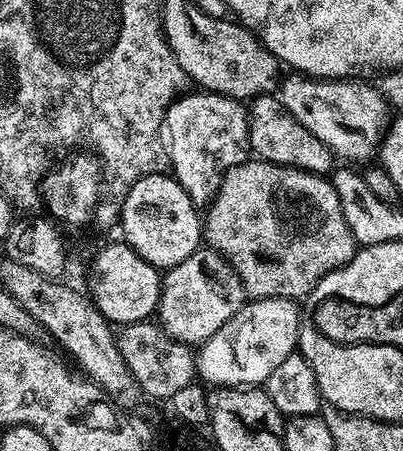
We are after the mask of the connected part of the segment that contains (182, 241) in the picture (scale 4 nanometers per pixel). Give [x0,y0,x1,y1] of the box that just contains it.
[118,173,202,269]

